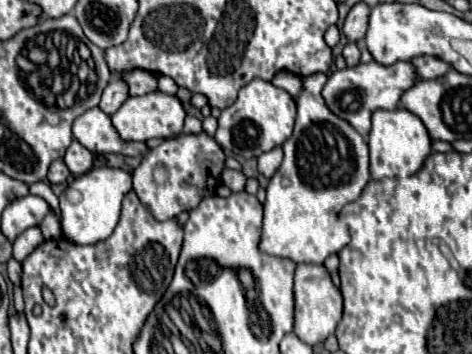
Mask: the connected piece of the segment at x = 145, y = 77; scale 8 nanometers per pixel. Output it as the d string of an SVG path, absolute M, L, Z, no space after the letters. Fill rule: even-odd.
M146 70L120 72L118 76L128 82L130 96L142 96L142 94L148 94L148 92L156 92L158 90L158 80L150 72L146 72Z

